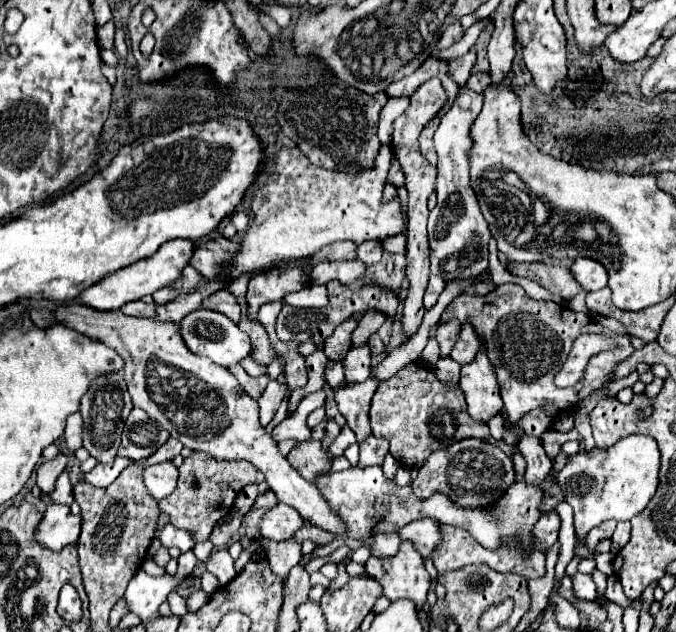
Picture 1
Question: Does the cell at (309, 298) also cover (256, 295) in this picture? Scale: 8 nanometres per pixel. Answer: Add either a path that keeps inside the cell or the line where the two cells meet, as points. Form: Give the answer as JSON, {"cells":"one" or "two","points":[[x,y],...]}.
{"cells":"two","points":[[283,301],[283,298],[287,294],[300,292],[301,290],[304,290],[305,286],[308,286],[310,283]]}

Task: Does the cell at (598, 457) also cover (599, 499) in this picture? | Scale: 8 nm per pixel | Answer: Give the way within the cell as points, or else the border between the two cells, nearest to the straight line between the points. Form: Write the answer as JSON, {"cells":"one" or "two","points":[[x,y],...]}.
{"cells":"one","points":[[598,487]]}

